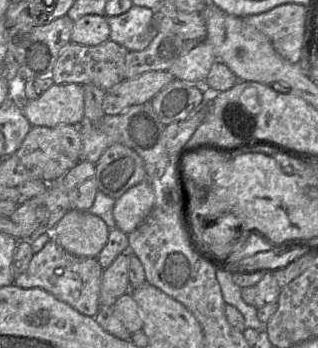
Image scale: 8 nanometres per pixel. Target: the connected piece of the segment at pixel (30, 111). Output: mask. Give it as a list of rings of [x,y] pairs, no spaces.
[[[54,84],[35,100],[20,98],[22,111],[32,126],[78,125],[85,118],[83,85]]]

